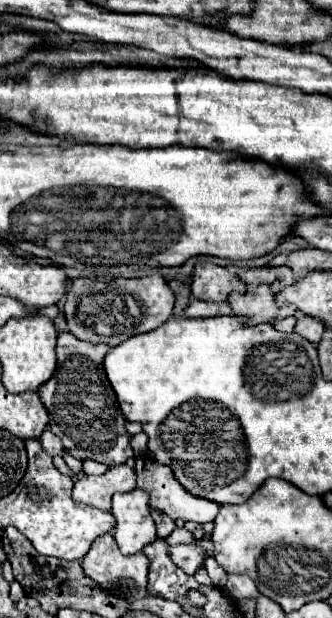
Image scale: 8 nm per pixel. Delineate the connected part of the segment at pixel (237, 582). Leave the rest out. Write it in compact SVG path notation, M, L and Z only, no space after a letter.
M228 574L226 590L228 590L236 600L258 598L258 596L260 596L260 592L258 592L256 584L252 582L252 578L248 578L248 576L244 576L244 574Z

